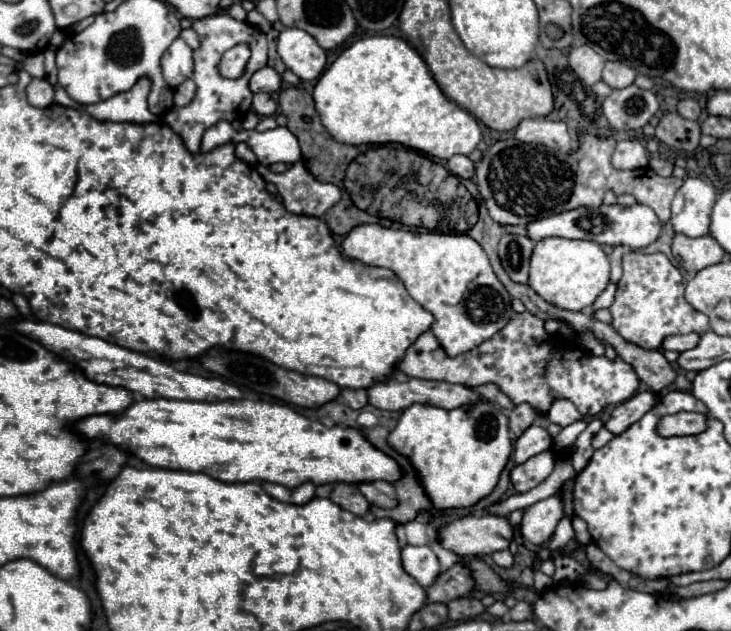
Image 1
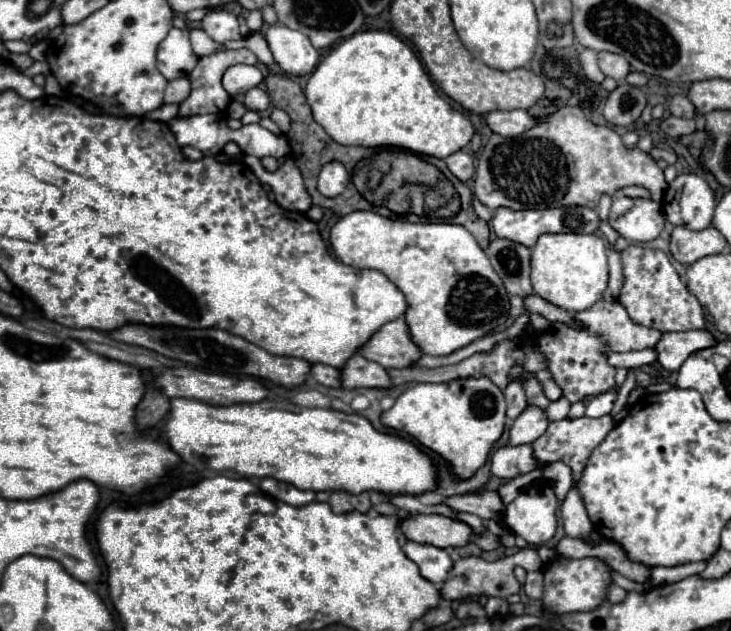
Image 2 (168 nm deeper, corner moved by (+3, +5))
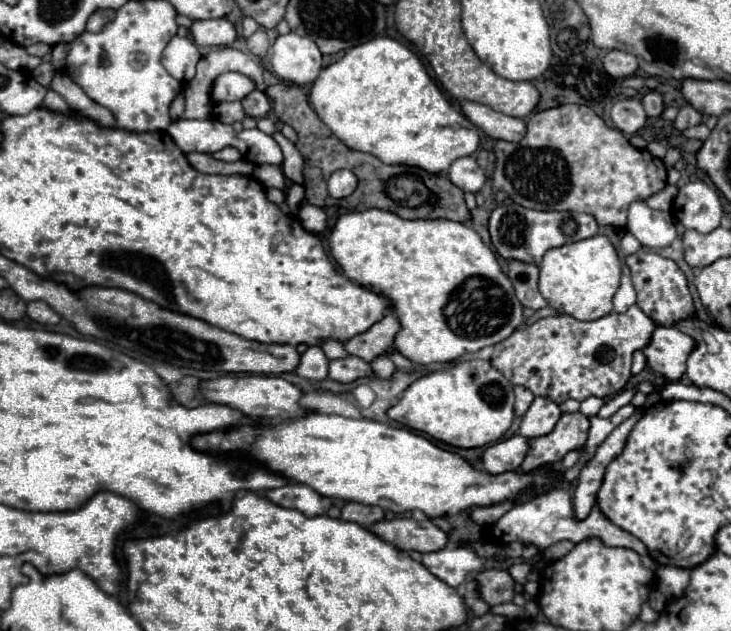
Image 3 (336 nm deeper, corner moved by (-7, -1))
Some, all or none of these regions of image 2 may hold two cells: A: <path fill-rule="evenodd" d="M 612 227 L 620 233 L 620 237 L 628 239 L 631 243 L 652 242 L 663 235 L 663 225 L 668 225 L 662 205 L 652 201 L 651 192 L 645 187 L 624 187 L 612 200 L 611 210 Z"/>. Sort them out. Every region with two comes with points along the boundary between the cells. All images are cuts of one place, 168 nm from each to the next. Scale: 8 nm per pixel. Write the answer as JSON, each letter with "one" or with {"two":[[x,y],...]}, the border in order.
{"A":{"two":[[618,194],[649,198],[651,200]]}}

